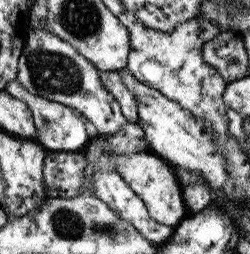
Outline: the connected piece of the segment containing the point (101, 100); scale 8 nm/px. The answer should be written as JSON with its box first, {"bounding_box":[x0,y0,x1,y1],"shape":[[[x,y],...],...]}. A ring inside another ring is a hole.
{"bounding_box":[16,24,128,133],"shape":[[[31,24],[29,26],[30,30],[18,60],[16,77],[24,89],[50,101],[70,106],[88,121],[96,133],[116,133],[126,127],[128,121],[118,101],[104,89],[100,81],[99,69],[67,41],[51,34],[44,26],[35,28],[32,28]]]}

